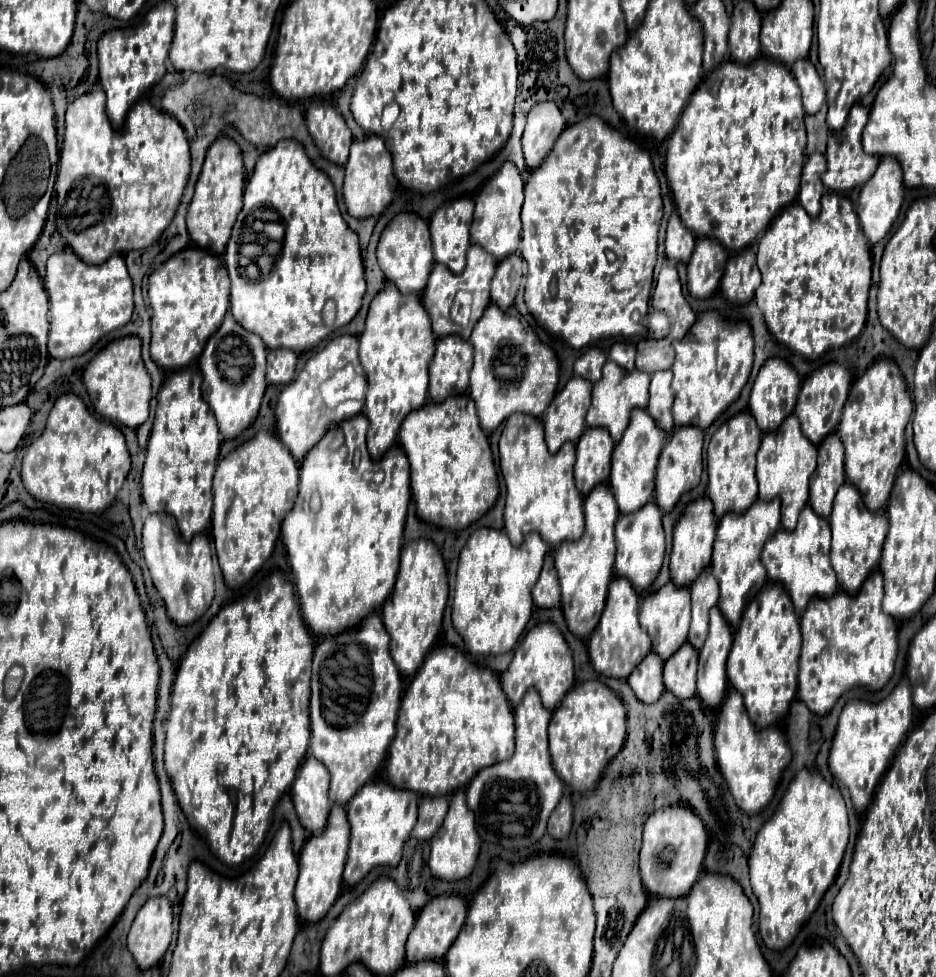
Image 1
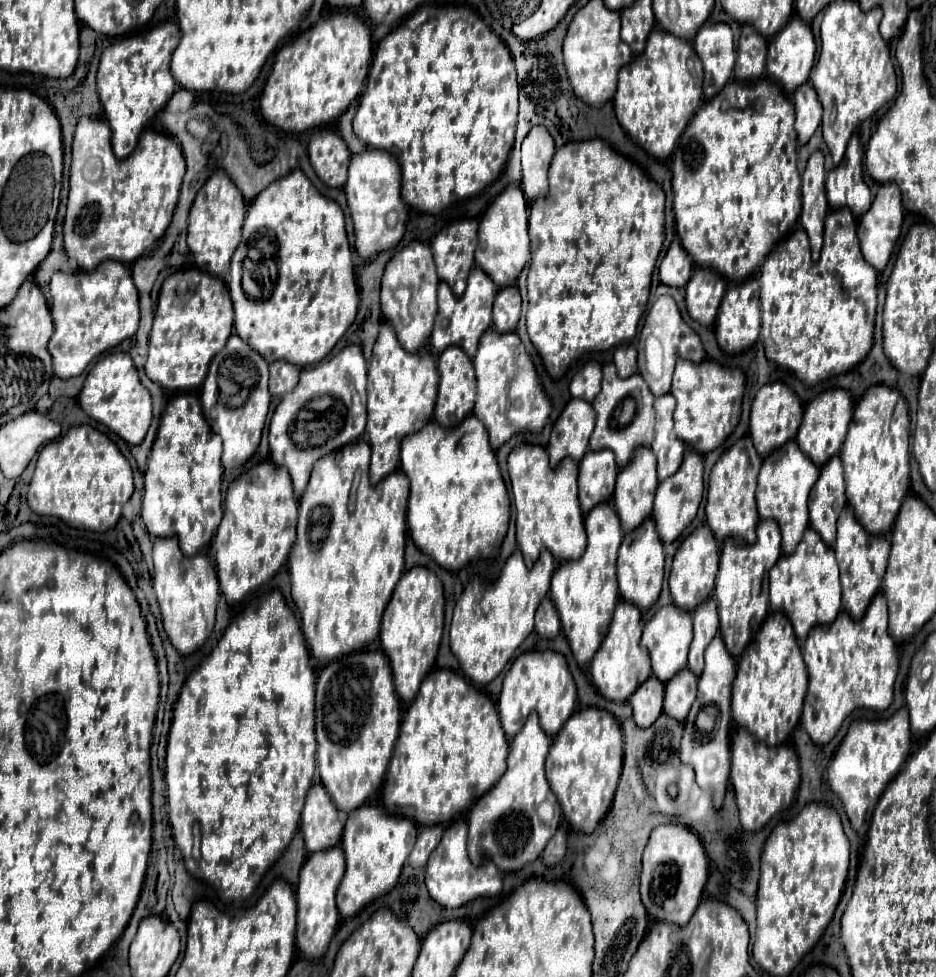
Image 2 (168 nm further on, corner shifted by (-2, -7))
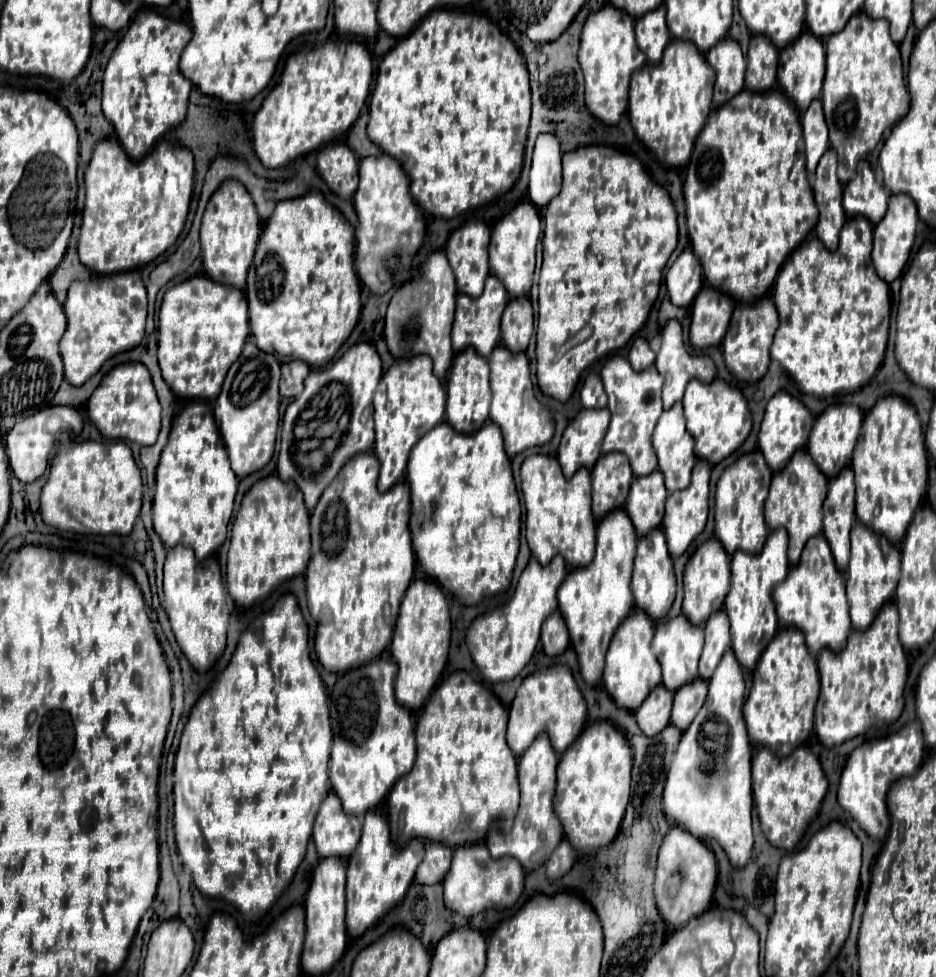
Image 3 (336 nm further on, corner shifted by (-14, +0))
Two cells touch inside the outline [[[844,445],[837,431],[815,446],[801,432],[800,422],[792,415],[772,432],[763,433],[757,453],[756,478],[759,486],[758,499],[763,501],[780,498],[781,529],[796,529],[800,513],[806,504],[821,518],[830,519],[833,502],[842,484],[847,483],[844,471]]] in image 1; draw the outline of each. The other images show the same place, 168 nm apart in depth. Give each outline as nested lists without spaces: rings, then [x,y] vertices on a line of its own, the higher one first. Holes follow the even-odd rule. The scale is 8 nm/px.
[[[793,413],[785,418],[779,428],[763,433],[755,471],[759,486],[758,499],[769,501],[780,498],[781,529],[788,532],[796,529],[800,513],[809,501],[810,477],[817,467],[817,455],[817,446],[801,432],[800,422]]]
[[[837,431],[817,446],[817,467],[810,477],[809,501],[821,518],[830,519],[833,502],[842,484],[847,483],[844,471],[844,445]]]

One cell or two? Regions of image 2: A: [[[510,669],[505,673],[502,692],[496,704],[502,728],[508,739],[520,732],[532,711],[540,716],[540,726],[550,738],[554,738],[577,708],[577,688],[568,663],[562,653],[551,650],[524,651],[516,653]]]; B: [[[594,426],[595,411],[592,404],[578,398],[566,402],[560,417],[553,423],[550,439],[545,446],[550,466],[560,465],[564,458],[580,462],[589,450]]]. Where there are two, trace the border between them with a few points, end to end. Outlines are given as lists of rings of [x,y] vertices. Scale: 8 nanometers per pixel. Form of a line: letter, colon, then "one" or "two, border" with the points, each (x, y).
A: one
B: one

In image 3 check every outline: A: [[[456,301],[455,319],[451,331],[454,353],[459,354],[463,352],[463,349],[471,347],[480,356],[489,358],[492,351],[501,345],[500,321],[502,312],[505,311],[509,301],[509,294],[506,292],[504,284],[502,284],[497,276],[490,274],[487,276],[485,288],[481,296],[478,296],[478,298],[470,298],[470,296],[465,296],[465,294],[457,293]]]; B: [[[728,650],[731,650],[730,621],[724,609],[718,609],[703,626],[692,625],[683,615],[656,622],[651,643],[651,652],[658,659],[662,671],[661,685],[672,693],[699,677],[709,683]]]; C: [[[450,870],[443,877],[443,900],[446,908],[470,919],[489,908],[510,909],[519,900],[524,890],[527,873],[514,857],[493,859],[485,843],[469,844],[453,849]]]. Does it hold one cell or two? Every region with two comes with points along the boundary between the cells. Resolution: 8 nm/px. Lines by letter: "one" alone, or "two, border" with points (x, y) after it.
A: one
B: two, border (702, 626), (704, 643), (697, 665), (699, 676)
C: one

